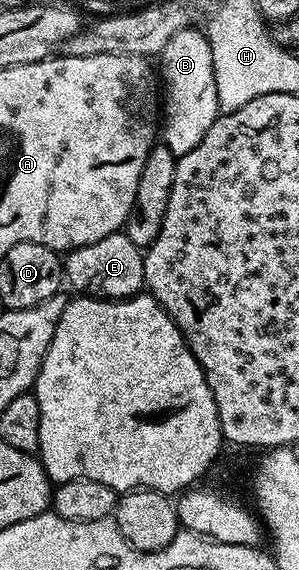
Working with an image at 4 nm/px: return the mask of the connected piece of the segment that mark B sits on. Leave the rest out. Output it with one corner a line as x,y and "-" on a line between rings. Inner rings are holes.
196,26
178,30
158,57
158,76
162,85
160,102
160,140
177,158
189,153
201,141
220,111
217,84
214,82
214,58
210,42

